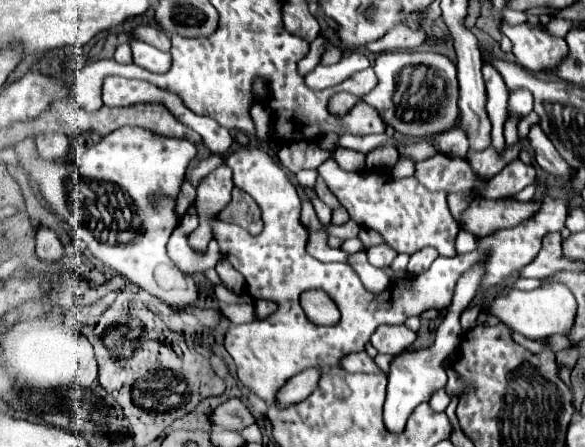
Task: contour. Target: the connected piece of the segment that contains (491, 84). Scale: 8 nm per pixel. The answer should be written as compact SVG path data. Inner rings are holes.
M483 63L483 79L487 87L487 113L493 125L491 133L491 147L497 153L503 153L505 149L505 139L503 139L503 125L507 119L507 87L501 75L497 73L495 67L489 67L489 63Z

